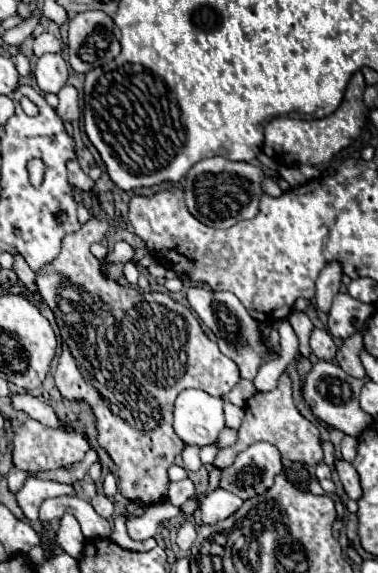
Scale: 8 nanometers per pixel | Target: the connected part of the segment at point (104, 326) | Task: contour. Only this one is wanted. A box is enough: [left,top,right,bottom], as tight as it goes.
[35,204,239,506]

